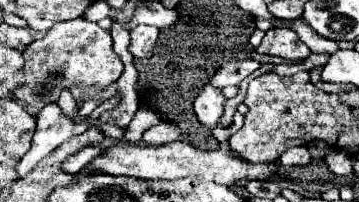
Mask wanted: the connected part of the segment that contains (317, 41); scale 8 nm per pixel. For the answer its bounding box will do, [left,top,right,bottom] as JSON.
[288,20,338,54]

